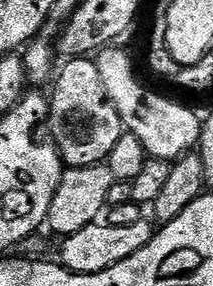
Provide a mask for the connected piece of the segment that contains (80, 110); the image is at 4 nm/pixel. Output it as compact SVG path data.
M75 57L64 64L56 74L57 86L51 92L51 120L47 128L53 136L52 144L70 169L102 164L111 155L111 147L121 138L121 116L103 87L96 60Z

